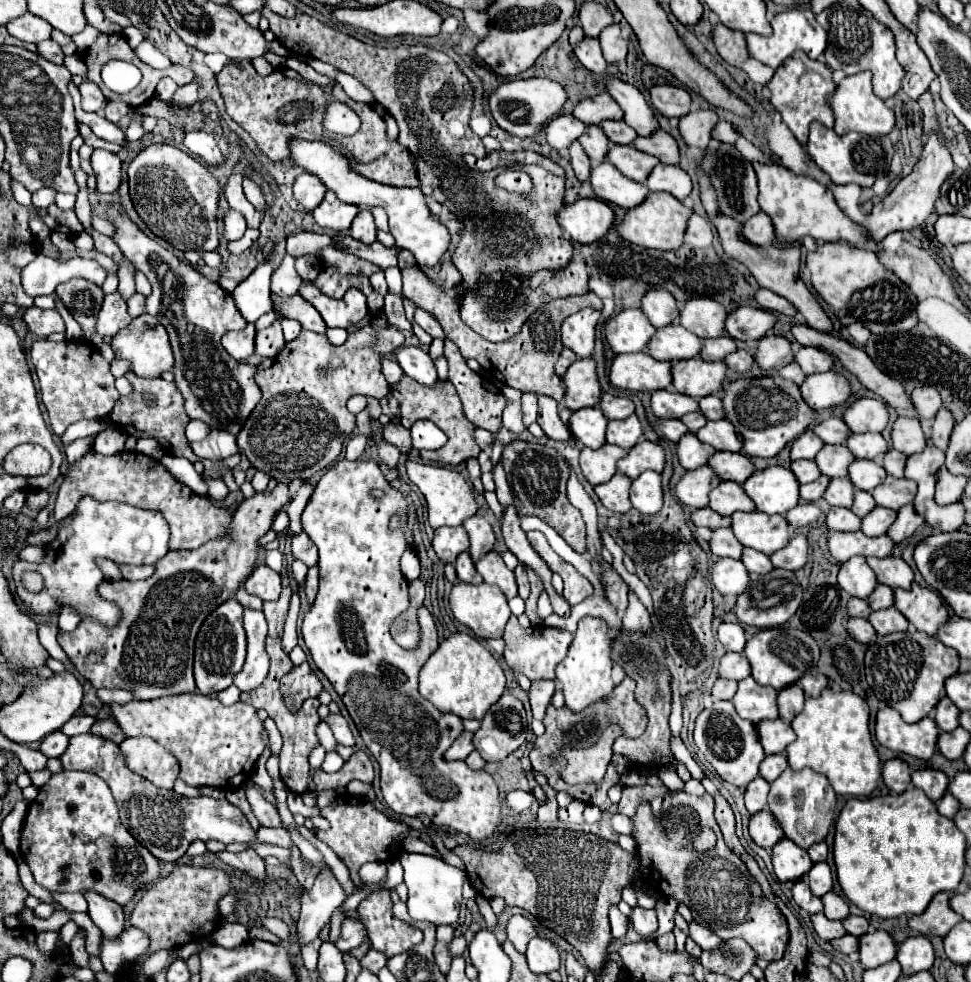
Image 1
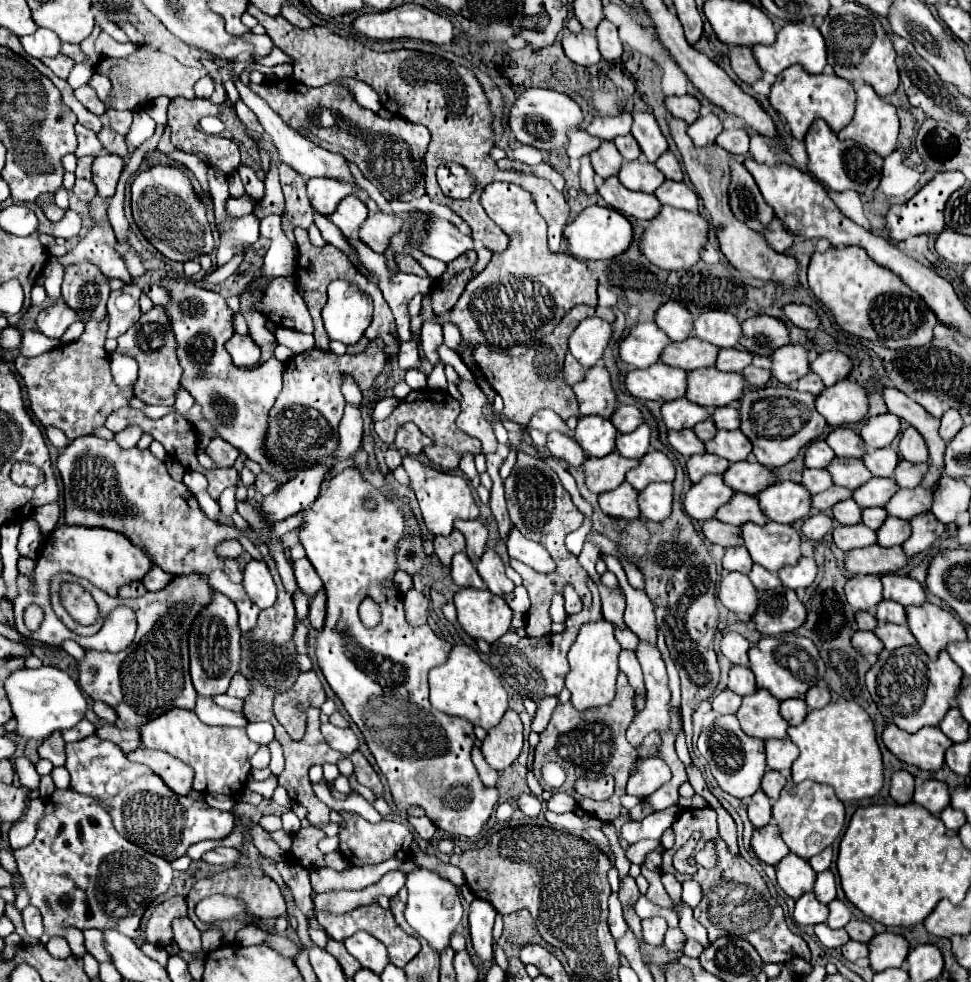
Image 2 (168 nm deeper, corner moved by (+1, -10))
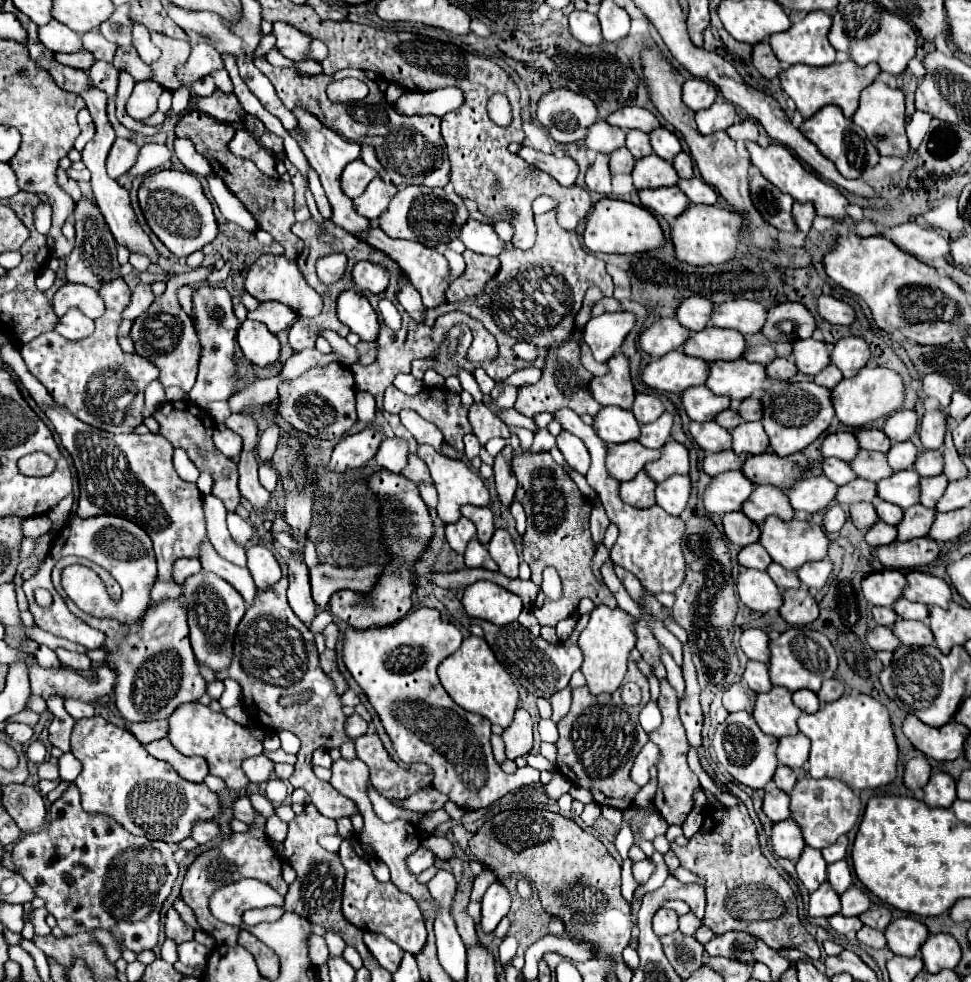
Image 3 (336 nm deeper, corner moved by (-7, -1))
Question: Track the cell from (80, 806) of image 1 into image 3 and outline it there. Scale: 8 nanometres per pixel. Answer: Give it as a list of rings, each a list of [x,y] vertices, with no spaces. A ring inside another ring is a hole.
[[[72,785],[50,807],[50,821],[42,831],[24,835],[12,849],[12,861],[20,875],[34,887],[36,895],[46,901],[46,909],[54,915],[58,927],[66,935],[92,929],[106,929],[120,937],[126,949],[140,953],[154,949],[160,935],[160,909],[178,877],[178,863],[172,859],[174,847],[164,841],[136,837],[108,815],[86,813],[80,805],[80,793]]]

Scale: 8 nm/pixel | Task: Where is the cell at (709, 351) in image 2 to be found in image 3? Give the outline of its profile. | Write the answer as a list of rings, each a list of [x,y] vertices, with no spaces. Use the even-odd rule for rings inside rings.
[[[706,327],[698,333],[692,333],[690,339],[684,343],[682,351],[690,357],[700,357],[704,361],[728,361],[728,359],[740,359],[746,351],[746,339],[744,335],[732,331],[732,329],[716,329]]]

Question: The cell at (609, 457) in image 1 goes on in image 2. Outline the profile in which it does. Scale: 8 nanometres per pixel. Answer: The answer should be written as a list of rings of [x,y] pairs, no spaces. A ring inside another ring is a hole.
[[[616,452],[604,456],[604,458],[586,458],[584,462],[584,476],[586,486],[594,494],[602,494],[608,490],[614,490],[620,482],[624,482],[624,474],[634,468],[638,460],[624,458]]]

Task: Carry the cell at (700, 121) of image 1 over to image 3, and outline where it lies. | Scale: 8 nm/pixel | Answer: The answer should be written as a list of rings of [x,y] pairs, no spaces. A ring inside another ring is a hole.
[[[728,101],[724,103],[714,103],[710,109],[704,111],[696,111],[696,123],[698,123],[698,131],[704,135],[716,133],[716,131],[724,131],[730,125],[734,125],[736,121],[736,107]]]

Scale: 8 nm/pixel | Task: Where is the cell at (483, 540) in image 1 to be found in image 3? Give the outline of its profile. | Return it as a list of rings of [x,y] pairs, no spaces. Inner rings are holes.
[[[464,505],[464,507],[462,507],[462,515],[468,517],[468,519],[476,525],[476,529],[478,529],[478,535],[476,535],[476,537],[480,539],[480,543],[486,545],[486,543],[492,539],[494,531],[496,531],[494,519],[492,519],[492,511],[490,511],[488,507]]]

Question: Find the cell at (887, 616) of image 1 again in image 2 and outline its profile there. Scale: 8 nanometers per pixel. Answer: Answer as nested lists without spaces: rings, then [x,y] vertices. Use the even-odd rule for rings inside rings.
[[[878,624],[874,628],[874,634],[882,640],[886,650],[896,650],[900,646],[916,646],[916,640],[912,636],[912,632],[908,630],[906,624],[898,626],[898,624]]]

